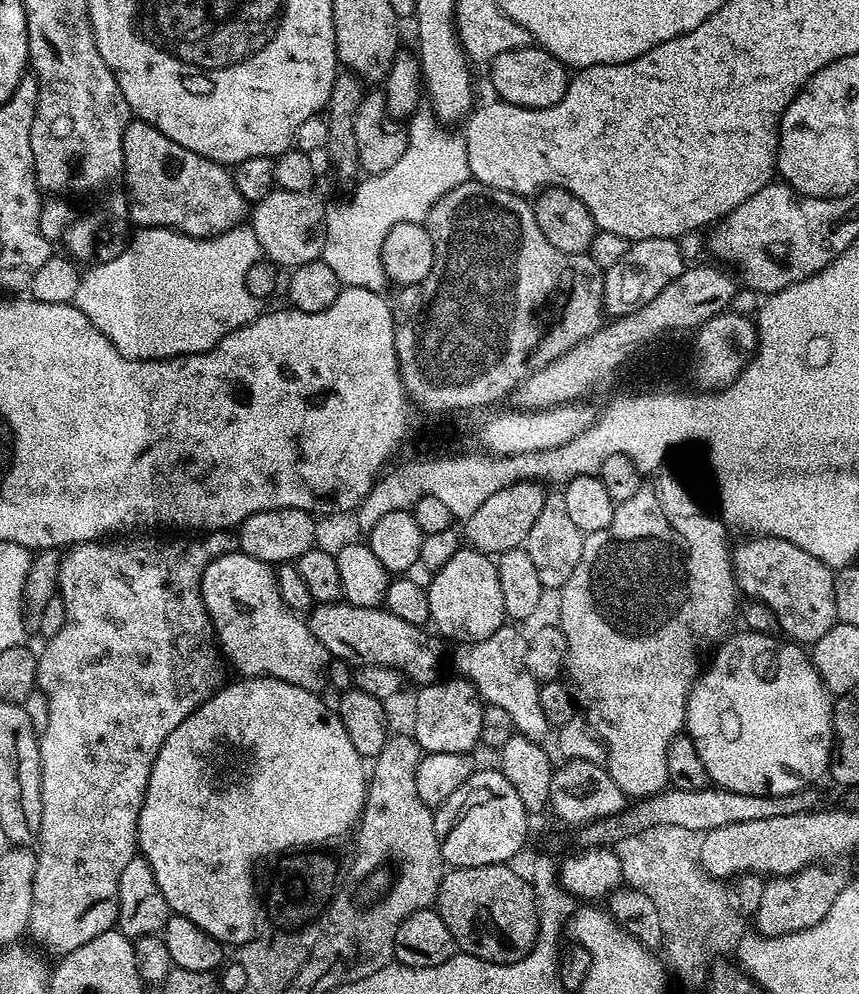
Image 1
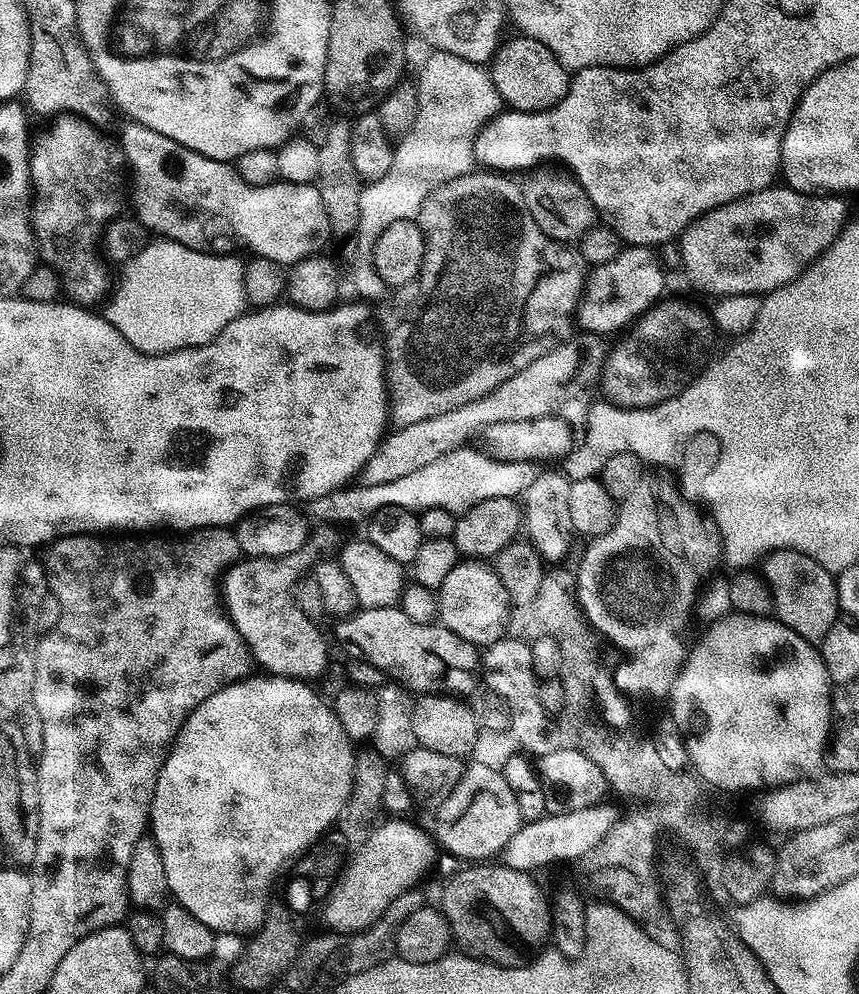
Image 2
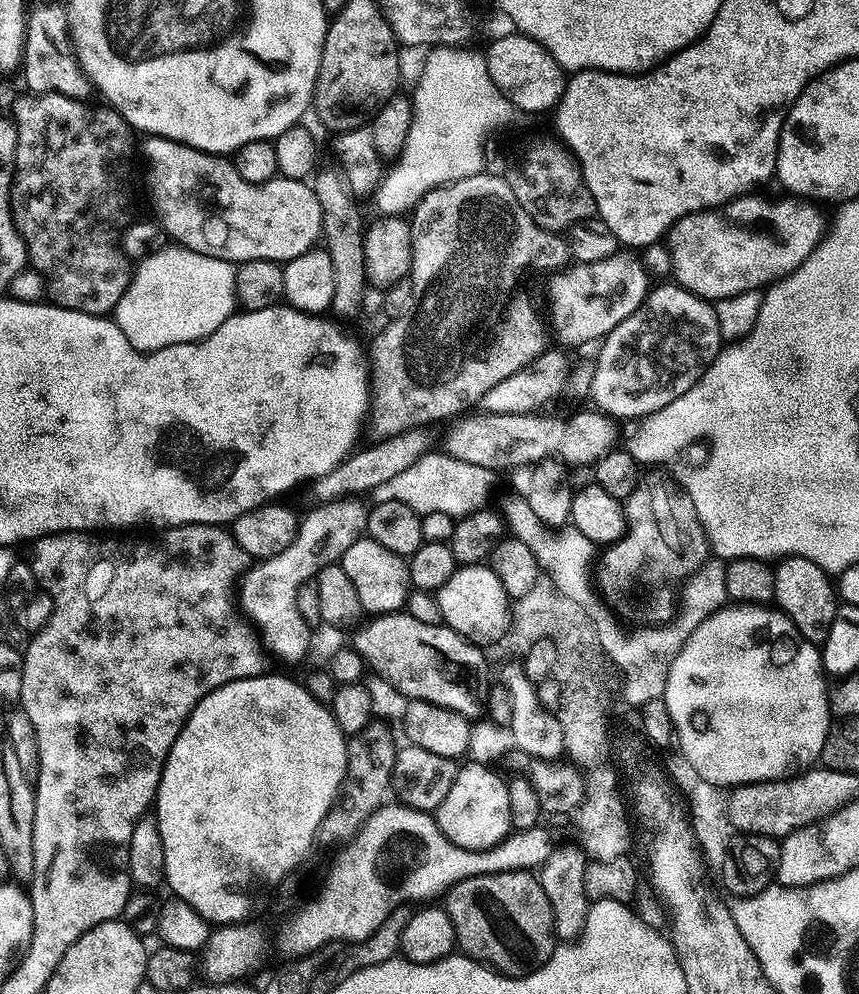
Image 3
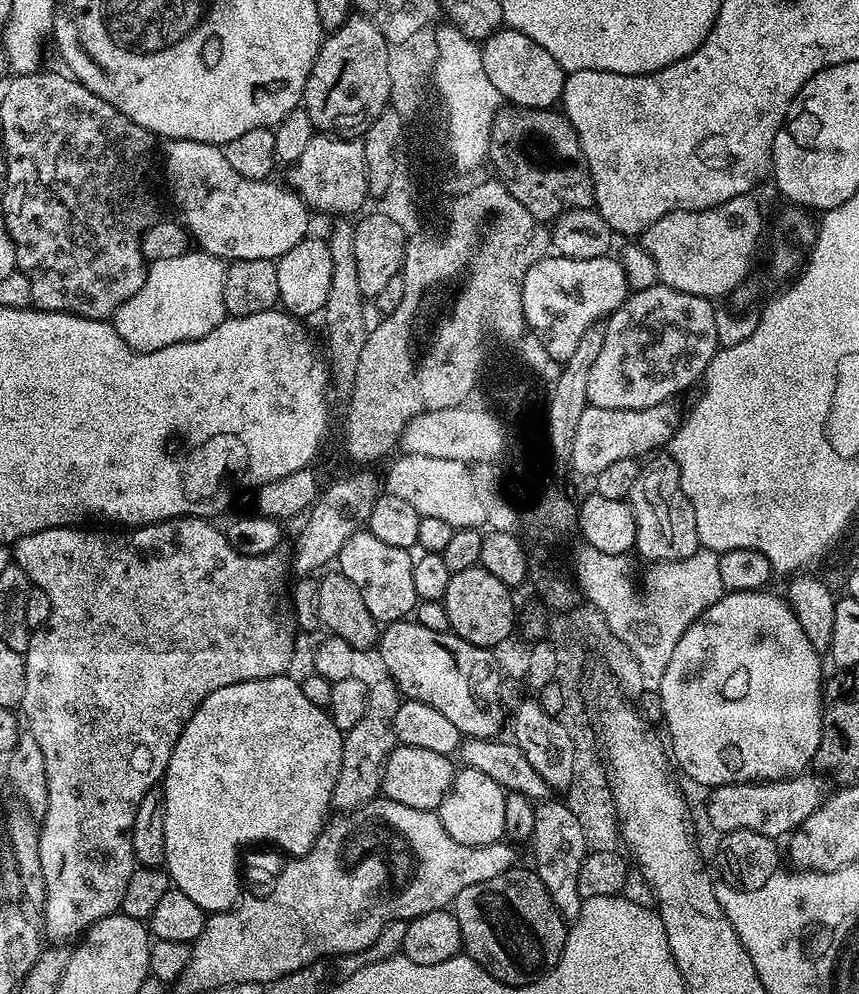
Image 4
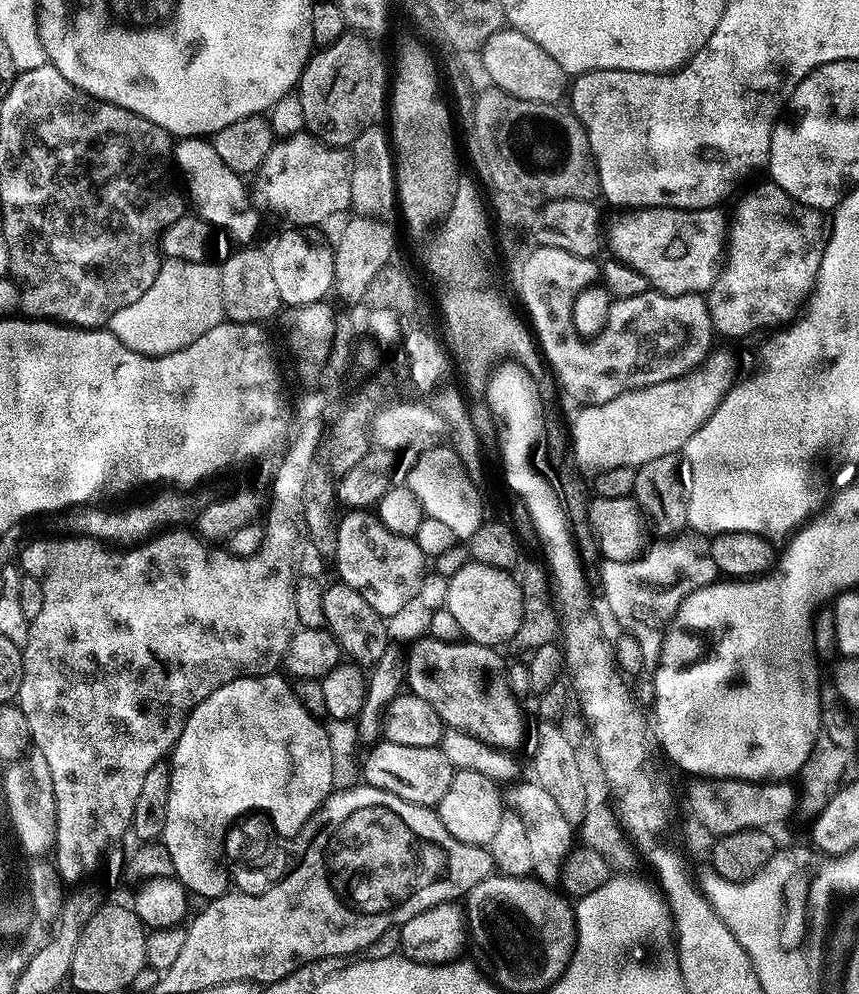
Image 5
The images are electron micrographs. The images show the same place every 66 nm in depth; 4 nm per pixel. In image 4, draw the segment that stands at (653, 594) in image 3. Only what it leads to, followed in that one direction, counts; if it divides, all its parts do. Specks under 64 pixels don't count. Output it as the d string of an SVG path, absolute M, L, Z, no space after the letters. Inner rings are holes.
M656 454L641 463L630 503L636 523L634 552L645 562L686 560L701 547L698 526L694 522L694 506L690 506L690 498L686 498L682 490L680 468L671 454Z

